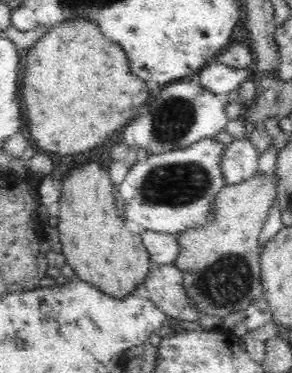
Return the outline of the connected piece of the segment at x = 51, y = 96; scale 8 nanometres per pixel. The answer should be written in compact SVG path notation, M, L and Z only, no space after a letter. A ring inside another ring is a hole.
M77 19L53 25L30 51L24 71L24 109L28 117L28 131L40 152L49 155L72 155L87 152L122 129L139 109L156 93L156 88L132 74L124 49L108 41L96 20Z

